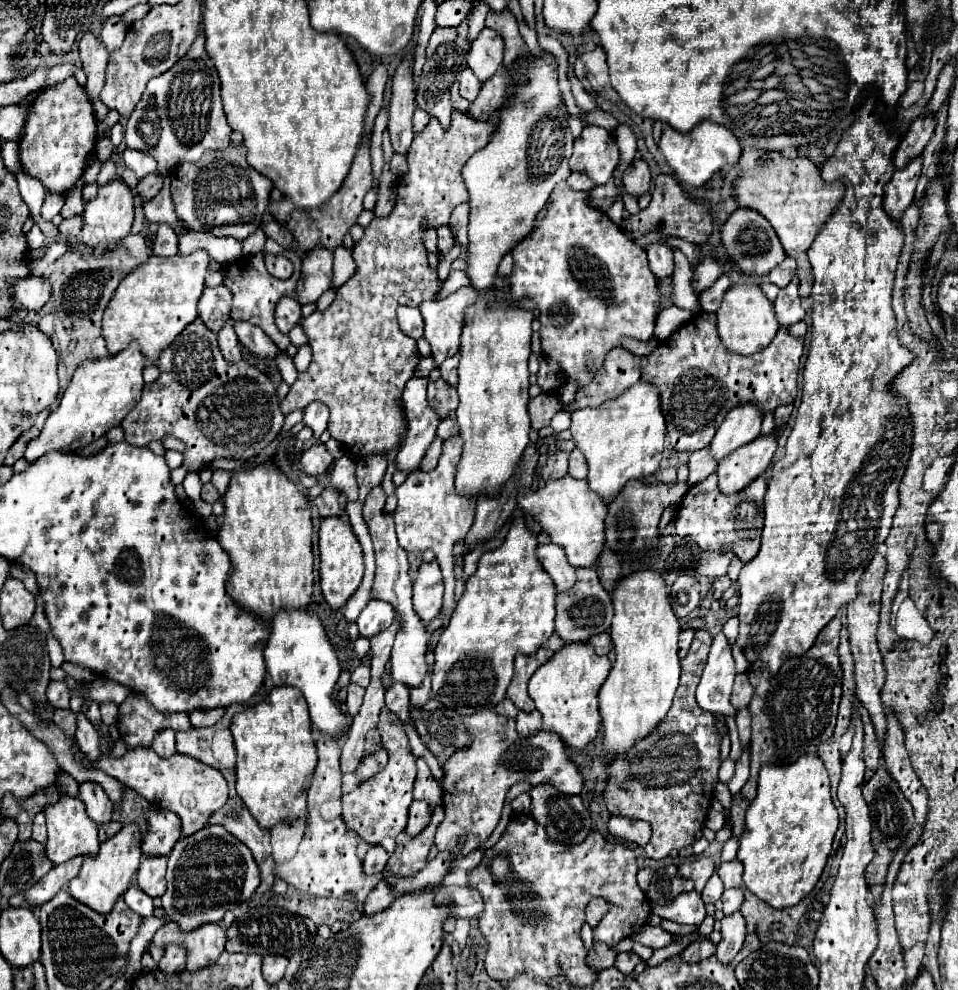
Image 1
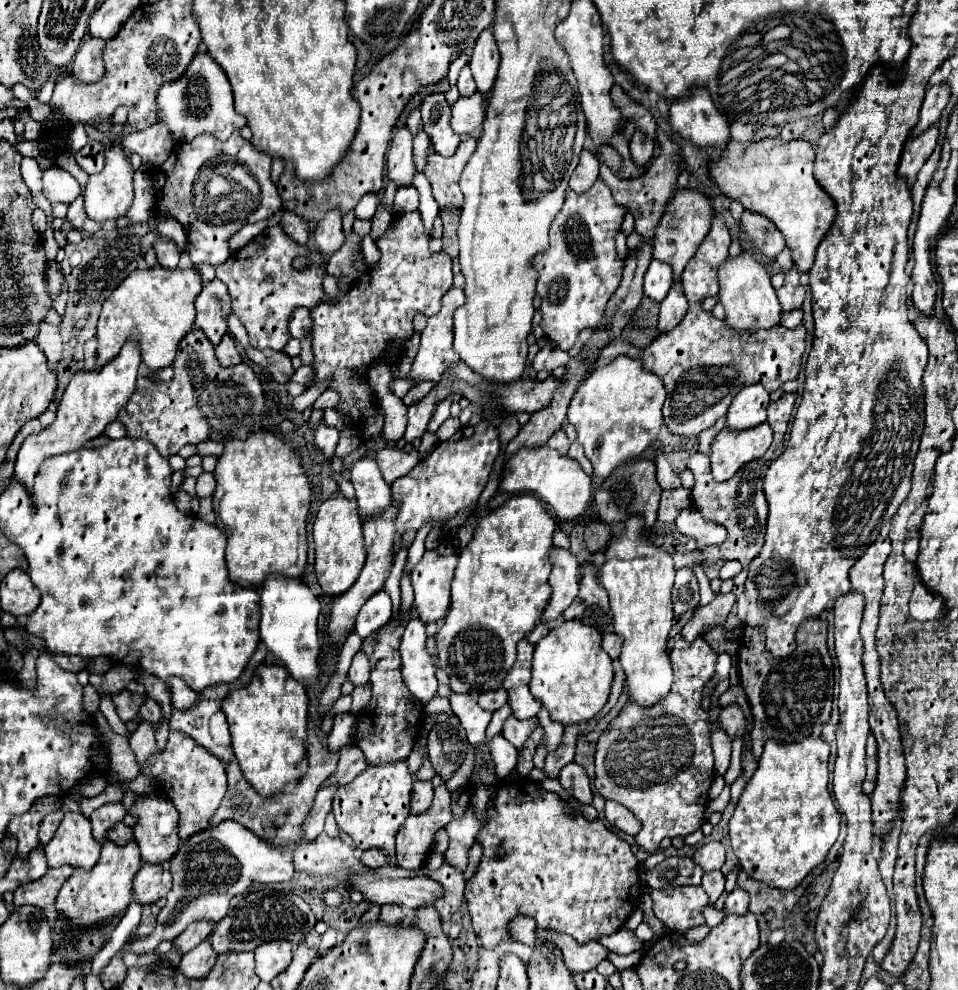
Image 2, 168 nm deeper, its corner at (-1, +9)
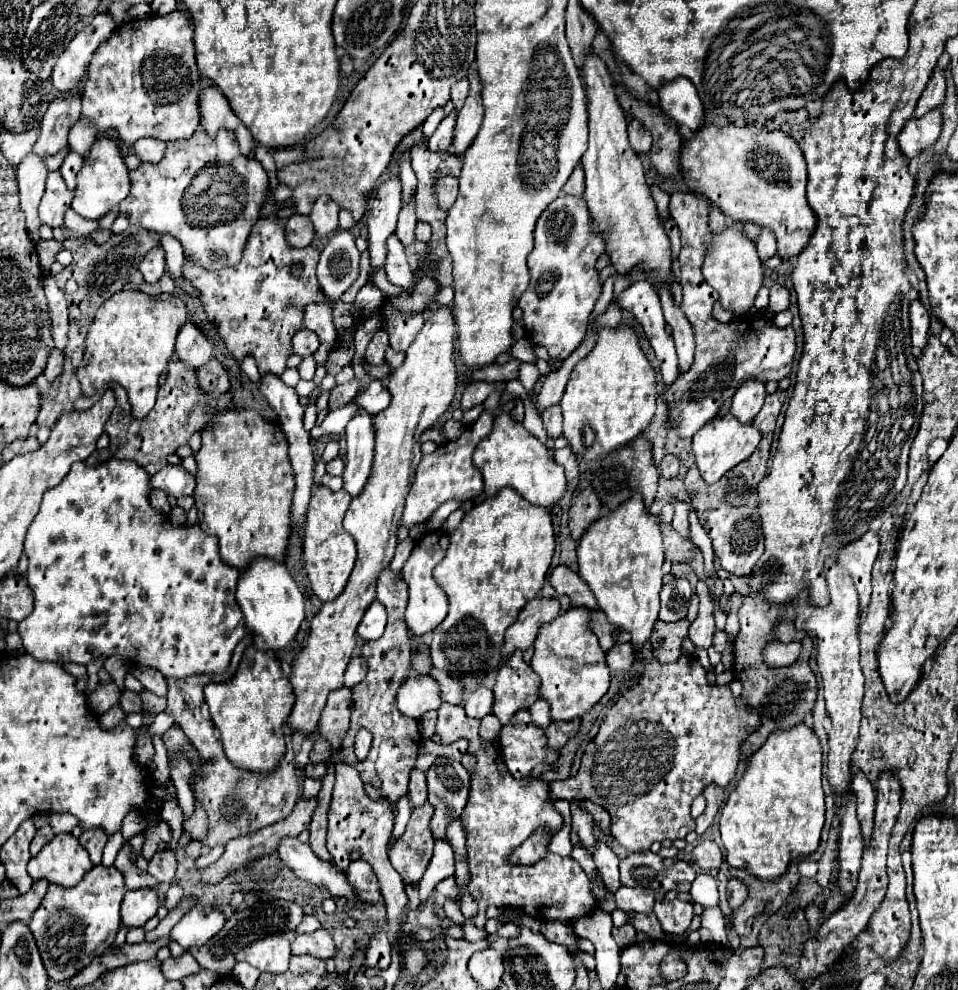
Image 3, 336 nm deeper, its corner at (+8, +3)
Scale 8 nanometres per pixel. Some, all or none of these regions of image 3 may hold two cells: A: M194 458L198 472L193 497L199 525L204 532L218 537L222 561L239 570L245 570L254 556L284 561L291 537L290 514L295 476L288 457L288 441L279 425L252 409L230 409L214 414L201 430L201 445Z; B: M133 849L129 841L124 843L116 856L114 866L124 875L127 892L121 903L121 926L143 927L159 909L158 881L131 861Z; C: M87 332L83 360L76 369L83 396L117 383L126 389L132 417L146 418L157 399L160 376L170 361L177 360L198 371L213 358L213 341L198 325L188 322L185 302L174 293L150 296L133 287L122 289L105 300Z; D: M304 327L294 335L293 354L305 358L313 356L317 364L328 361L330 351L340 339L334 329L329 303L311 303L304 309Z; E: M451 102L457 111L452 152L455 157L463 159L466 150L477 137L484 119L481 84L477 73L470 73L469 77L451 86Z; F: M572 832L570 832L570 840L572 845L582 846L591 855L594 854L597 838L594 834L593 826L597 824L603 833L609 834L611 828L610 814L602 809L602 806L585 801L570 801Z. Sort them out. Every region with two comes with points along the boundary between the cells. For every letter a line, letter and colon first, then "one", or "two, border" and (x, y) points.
A: one
B: two, border (155, 889), (146, 887), (127, 890)
C: two, border (187, 321), (177, 333), (174, 342), (174, 359)
D: two, border (305, 329), (310, 329), (319, 341), (319, 345), (313, 355)
E: two, border (467, 78), (469, 91), (463, 106), (457, 111)
F: two, border (580, 802), (579, 805), (588, 812), (595, 823)

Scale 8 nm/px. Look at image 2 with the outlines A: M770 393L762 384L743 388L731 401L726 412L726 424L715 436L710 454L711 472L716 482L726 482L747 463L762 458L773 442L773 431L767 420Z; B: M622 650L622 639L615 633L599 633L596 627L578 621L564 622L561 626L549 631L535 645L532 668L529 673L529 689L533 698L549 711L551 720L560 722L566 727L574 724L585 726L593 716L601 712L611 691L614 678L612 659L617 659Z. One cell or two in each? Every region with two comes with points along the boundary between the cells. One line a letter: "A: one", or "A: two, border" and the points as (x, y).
A: two, border (766, 421), (740, 431), (730, 431), (724, 427)
B: two, border (602, 633), (600, 647), (611, 659)

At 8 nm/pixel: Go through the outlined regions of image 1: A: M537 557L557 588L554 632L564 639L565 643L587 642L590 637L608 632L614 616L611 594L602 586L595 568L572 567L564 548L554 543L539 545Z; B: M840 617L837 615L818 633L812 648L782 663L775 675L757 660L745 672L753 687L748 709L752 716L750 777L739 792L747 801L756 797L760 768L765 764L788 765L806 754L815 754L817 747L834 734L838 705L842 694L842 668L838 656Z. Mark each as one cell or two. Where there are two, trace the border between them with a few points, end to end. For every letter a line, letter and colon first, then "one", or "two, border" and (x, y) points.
A: two, border (576, 568), (576, 579), (571, 587), (557, 593)
B: one

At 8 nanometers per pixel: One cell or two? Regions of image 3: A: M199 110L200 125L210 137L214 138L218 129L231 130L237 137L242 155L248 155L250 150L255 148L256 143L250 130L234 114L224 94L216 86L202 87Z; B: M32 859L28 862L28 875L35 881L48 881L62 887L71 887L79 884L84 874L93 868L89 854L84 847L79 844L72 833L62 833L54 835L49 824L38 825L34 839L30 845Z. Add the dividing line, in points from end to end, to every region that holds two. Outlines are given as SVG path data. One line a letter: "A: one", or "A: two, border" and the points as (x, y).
A: one
B: two, border (55, 835), (43, 847), (32, 857)

